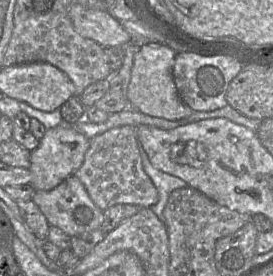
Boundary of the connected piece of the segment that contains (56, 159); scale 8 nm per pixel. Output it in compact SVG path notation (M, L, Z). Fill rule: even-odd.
M61 123L57 127L46 130L38 147L30 155L31 185L35 191L50 191L66 178L74 175L83 164L89 146L90 139L68 124Z

